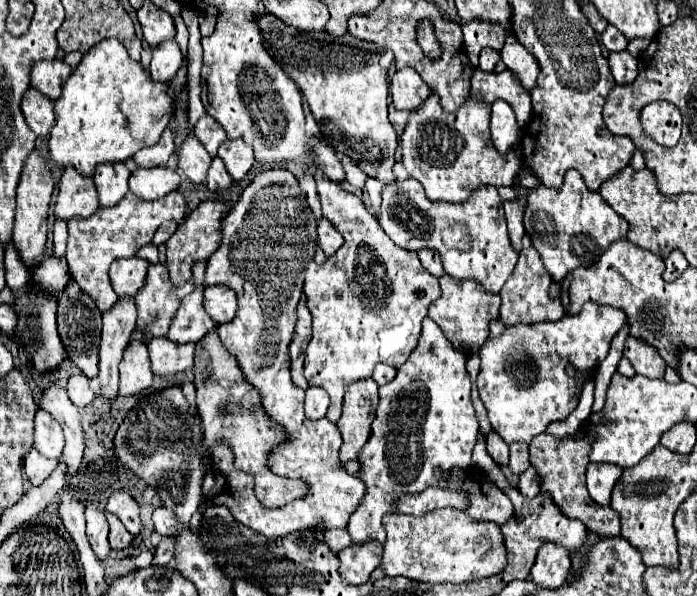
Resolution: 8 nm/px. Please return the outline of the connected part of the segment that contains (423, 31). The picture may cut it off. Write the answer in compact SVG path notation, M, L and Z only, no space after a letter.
M419 23L417 39L419 39L419 45L423 47L423 51L427 51L427 55L431 59L439 57L439 43L435 39L435 33L431 31L431 23Z

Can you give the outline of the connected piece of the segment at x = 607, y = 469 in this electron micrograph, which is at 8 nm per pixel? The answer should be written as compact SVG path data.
M589 463L587 467L587 489L597 505L609 505L611 491L619 481L623 469L609 463Z

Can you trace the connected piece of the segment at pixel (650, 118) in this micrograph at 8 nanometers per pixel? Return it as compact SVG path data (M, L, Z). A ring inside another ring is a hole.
M667 101L649 103L641 115L643 129L647 135L661 145L675 145L681 137L681 115L679 109Z

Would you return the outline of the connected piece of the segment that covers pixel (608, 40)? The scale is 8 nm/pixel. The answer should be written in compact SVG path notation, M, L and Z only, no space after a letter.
M607 27L605 33L601 35L601 41L603 45L609 49L609 51L625 51L627 49L627 39L623 35L619 35L619 31L615 31L615 27Z

